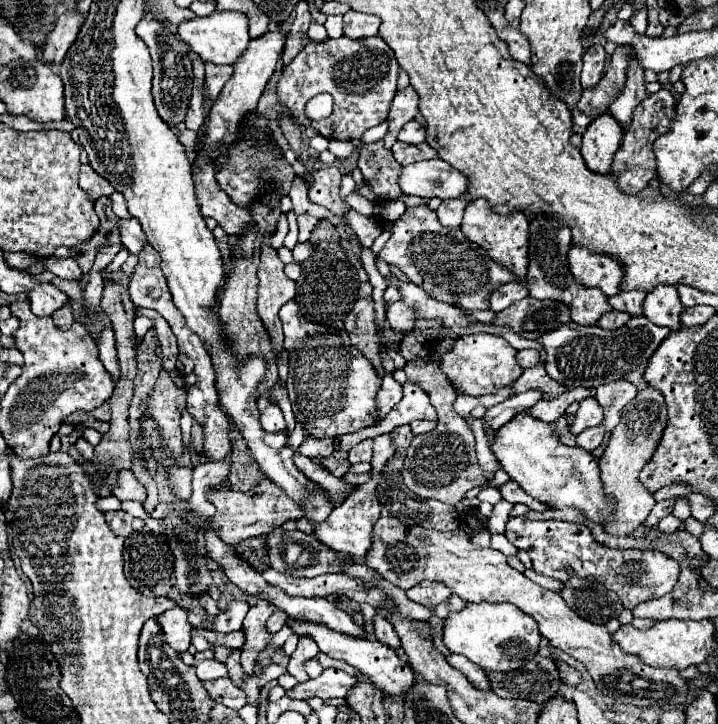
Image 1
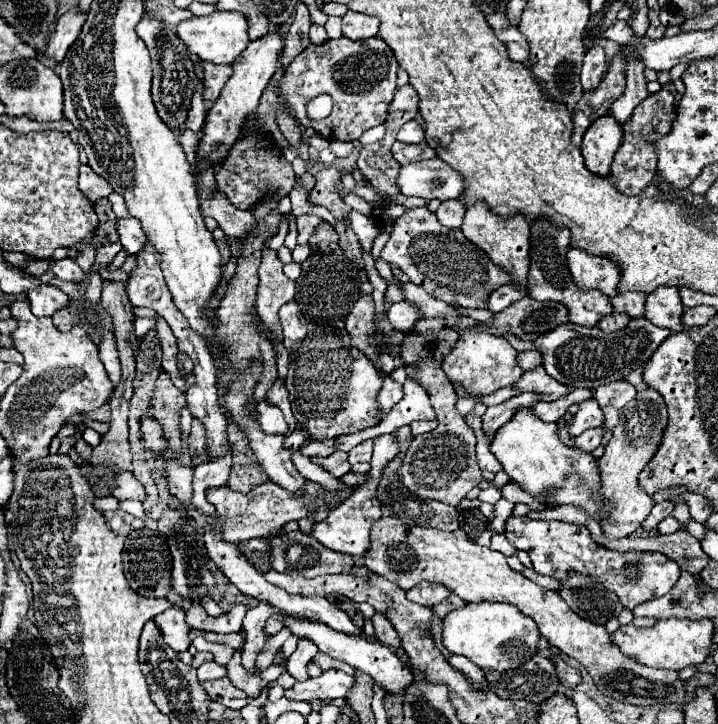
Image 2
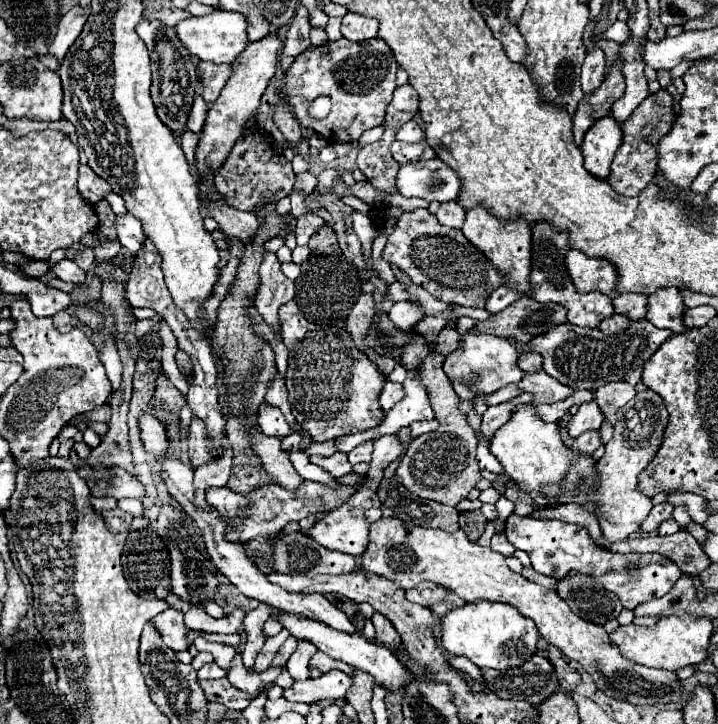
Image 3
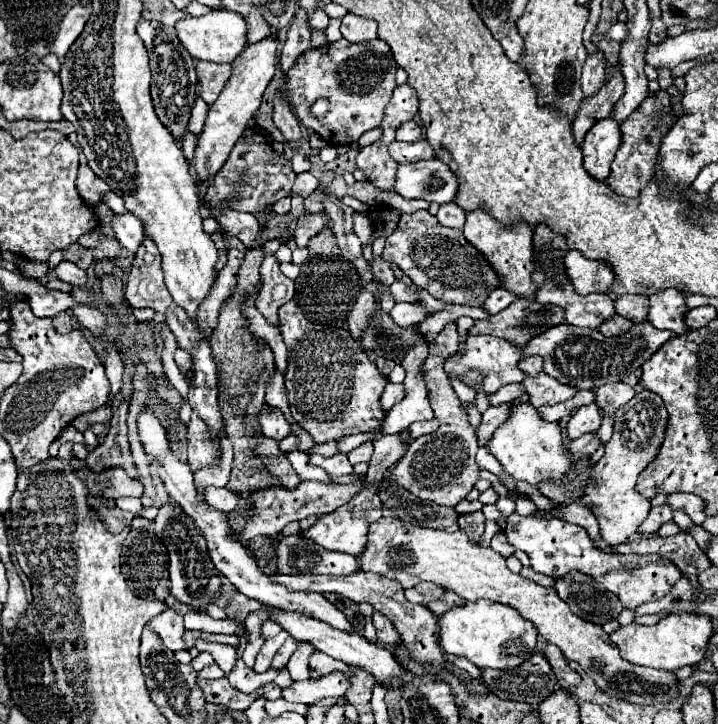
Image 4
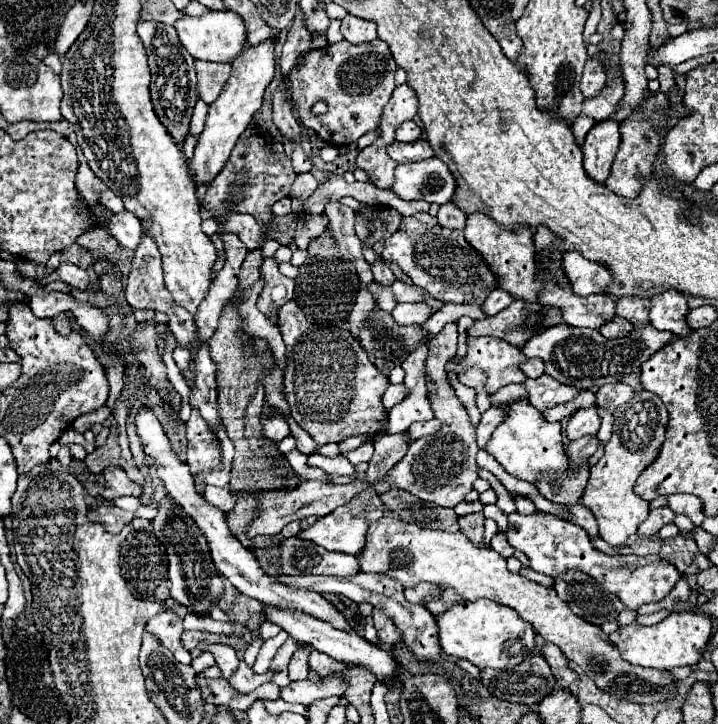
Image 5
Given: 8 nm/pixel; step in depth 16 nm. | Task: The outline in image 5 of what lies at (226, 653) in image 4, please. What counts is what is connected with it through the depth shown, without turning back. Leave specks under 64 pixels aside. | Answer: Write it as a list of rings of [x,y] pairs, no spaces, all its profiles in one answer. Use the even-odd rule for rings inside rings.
[[[200,642],[197,648],[201,651],[211,652],[215,656],[216,664],[222,670],[222,677],[229,681],[230,676],[232,676],[238,666],[235,649],[229,645],[206,644],[203,642]]]

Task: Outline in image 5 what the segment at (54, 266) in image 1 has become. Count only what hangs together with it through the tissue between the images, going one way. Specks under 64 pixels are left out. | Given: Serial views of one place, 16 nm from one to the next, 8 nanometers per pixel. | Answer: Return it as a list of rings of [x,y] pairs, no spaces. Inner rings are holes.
[[[62,262],[62,264],[56,268],[56,274],[60,276],[62,282],[68,282],[70,286],[74,286],[74,288],[78,288],[78,290],[86,290],[86,288],[88,288],[88,274],[86,274],[86,270],[78,268],[76,264]]]

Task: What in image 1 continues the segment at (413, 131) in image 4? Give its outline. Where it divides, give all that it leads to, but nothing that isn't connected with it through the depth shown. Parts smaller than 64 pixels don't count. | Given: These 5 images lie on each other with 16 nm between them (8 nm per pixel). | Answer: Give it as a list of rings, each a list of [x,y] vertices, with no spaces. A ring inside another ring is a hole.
[[[410,120],[398,134],[398,140],[408,142],[408,144],[420,144],[426,142],[426,126],[420,124],[418,120]]]

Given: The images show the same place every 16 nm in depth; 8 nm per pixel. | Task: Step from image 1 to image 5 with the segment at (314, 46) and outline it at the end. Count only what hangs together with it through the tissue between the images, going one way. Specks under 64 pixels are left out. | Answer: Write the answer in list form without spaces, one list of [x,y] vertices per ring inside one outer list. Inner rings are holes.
[[[340,40],[318,50],[308,50],[300,64],[288,72],[286,88],[290,102],[306,128],[312,128],[332,146],[348,146],[368,130],[378,128],[384,104],[388,104],[396,88],[396,68],[392,52],[382,40],[372,40],[372,44],[348,44],[348,40]],[[318,100],[330,104],[330,110],[324,116],[314,116],[310,112],[310,106]]]

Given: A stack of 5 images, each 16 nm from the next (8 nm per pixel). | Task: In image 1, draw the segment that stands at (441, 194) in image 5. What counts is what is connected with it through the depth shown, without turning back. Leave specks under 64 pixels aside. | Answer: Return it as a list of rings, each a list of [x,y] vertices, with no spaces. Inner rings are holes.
[[[440,158],[422,160],[404,166],[400,176],[400,188],[406,196],[420,198],[454,198],[466,194],[468,178],[462,172],[456,172],[448,162]]]

